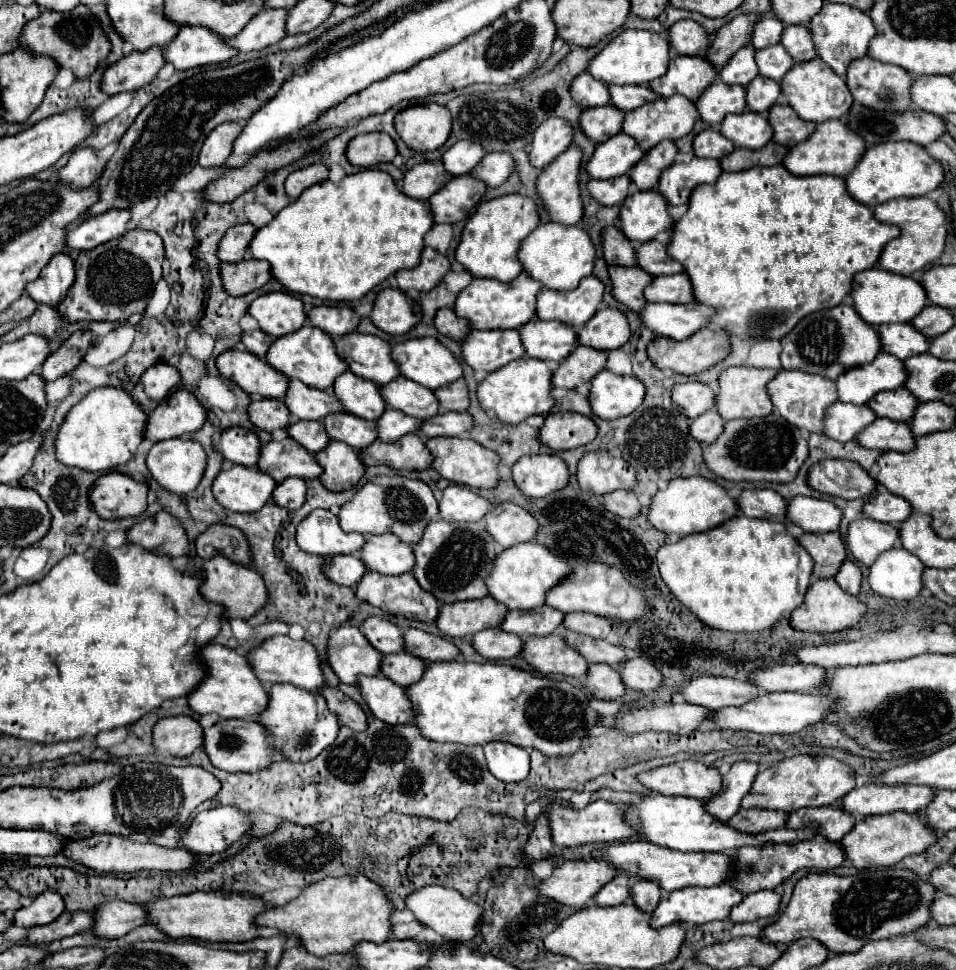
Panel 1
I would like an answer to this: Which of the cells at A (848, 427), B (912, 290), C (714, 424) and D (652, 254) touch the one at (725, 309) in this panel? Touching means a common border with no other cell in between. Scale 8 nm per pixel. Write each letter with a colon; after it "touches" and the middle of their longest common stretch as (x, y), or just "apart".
A: apart
B: touches (854, 277)
C: apart
D: touches (675, 259)

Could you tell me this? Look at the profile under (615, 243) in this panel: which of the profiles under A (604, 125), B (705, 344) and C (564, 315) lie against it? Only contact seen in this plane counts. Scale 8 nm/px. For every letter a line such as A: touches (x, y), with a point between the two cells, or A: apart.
A: apart
B: apart
C: apart

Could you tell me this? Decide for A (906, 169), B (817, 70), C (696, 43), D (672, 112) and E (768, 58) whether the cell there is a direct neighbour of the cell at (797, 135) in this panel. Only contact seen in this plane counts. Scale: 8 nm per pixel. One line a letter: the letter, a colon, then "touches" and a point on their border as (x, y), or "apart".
A: apart
B: touches (796, 113)
C: apart
D: apart
E: apart

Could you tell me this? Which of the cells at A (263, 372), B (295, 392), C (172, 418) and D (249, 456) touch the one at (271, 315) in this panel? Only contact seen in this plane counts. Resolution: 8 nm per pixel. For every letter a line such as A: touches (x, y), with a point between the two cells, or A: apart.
A: apart
B: apart
C: apart
D: apart

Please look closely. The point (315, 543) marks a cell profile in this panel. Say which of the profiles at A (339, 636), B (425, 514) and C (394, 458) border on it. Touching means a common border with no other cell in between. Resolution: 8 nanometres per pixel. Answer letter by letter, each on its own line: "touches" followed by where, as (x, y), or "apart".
A: apart
B: touches (348, 531)
C: apart

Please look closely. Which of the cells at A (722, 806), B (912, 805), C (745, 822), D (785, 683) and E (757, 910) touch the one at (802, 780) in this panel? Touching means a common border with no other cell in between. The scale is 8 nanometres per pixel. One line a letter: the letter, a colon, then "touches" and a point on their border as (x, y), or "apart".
A: touches (749, 790)
B: touches (845, 794)
C: touches (764, 809)
D: apart
E: apart

